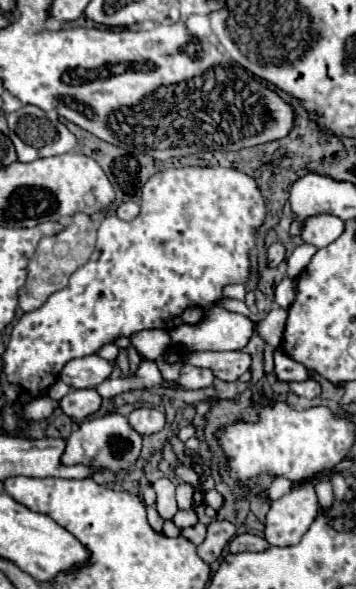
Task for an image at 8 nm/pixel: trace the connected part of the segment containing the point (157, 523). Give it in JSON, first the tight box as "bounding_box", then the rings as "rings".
{"bounding_box":[146,505,164,532],"rings":[[[155,505],[146,507],[147,520],[150,526],[156,531],[161,532],[164,524],[164,519],[158,514]]]}

